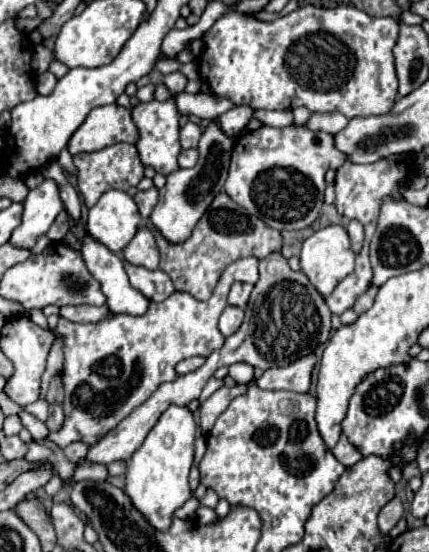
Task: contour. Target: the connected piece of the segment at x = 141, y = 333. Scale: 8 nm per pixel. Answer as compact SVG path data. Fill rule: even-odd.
M239 258L233 264L229 264L209 300L197 300L187 292L173 292L167 300L159 304L151 304L149 312L145 316L113 316L99 322L89 324L73 324L69 320L59 320L55 332L63 336L65 344L65 364L63 364L63 428L57 432L49 432L49 440L55 442L59 448L67 446L69 442L85 442L95 444L101 436L109 434L121 420L125 420L135 408L139 408L163 382L175 380L175 364L189 358L189 356L209 356L213 350L221 348L225 342L225 336L221 336L217 328L217 320L227 306L227 294L233 282L245 280L255 282L257 280L257 258Z

